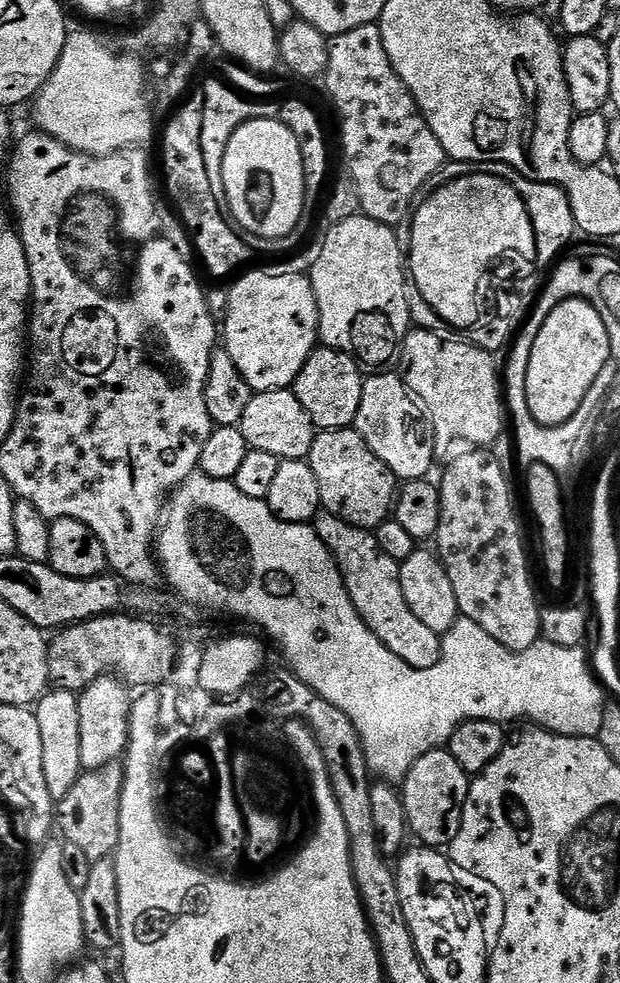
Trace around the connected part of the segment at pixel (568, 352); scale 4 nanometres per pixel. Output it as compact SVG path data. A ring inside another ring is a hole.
M552 310L539 328L526 371L528 408L534 420L541 426L558 426L570 420L603 369L592 364L592 356L580 360L580 352L572 352L572 316L556 316Z

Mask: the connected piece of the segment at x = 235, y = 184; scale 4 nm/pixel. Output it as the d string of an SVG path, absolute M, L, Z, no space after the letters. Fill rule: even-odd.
M279 118L275 120L247 120L230 138L226 154L222 158L222 182L224 199L234 214L236 223L253 238L270 238L274 242L291 236L298 218L302 218L304 205L304 171L302 150L298 150L298 138Z

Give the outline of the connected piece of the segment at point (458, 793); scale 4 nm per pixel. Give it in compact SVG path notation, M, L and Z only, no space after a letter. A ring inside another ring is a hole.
M435 748L430 754L422 754L422 758L410 766L402 781L402 797L407 827L412 836L420 839L417 841L421 845L437 850L447 849L451 845L460 829L469 783L469 773L464 772L444 748Z

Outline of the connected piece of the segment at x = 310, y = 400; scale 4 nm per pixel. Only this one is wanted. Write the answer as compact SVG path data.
M317 347L308 356L294 385L298 402L306 406L312 423L320 430L351 428L356 423L358 406L362 406L362 390L365 373L353 356L339 352L336 348Z

